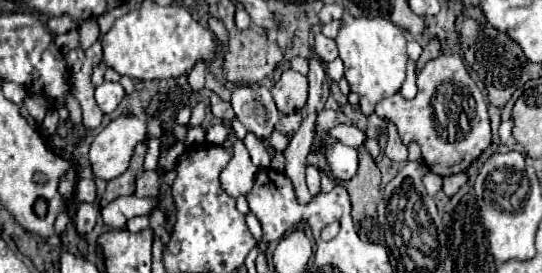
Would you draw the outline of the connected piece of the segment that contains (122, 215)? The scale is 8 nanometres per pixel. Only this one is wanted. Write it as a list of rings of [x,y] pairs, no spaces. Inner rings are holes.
[[[135,195],[117,197],[107,207],[101,209],[101,217],[109,229],[121,231],[125,229],[129,219],[139,217],[139,215],[151,215],[155,207],[157,207],[157,199],[139,199]]]

